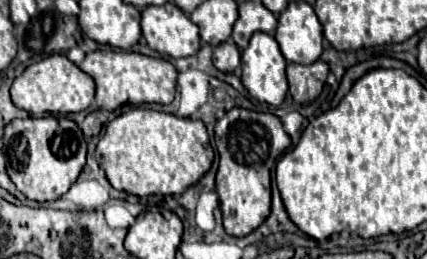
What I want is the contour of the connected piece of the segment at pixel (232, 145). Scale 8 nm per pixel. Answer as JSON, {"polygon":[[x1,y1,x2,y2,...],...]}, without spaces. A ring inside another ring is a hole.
{"polygon":[[232,108,216,122,214,140,220,154,216,192,220,198,224,230,230,236,246,236,270,214,270,170,290,146,290,136,274,114]]}

